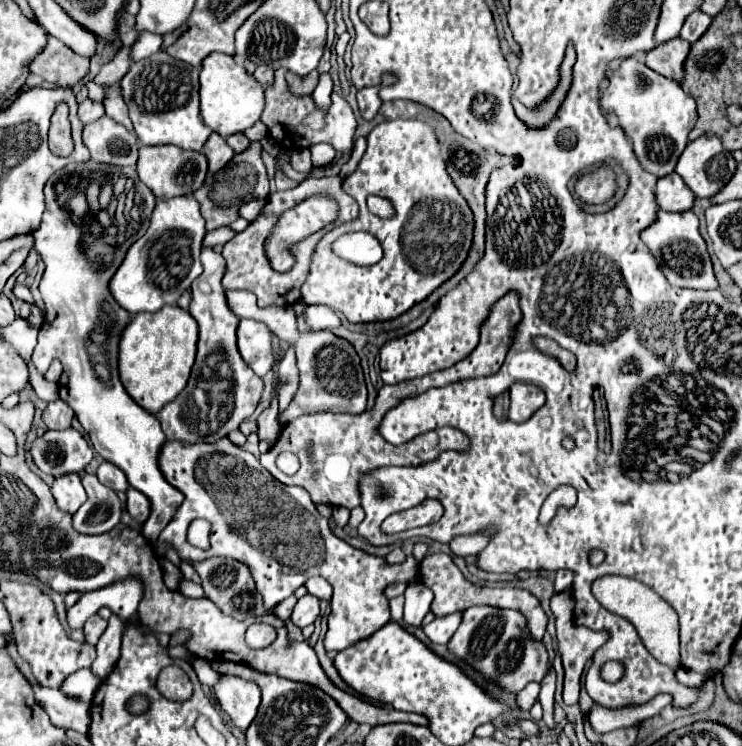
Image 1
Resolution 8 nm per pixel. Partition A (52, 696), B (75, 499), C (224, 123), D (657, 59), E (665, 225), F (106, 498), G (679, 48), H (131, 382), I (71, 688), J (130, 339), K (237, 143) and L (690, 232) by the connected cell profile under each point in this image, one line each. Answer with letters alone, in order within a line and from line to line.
A
B
C
D G
E L
F
H J
I
K

